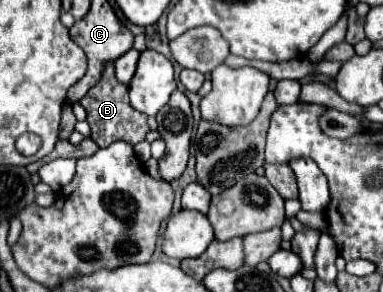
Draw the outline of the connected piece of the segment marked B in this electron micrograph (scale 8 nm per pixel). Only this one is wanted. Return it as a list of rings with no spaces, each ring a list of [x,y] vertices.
[[[113,62],[105,64],[101,80],[81,98],[79,104],[87,110],[87,122],[91,126],[91,138],[97,142],[99,148],[107,148],[111,142],[117,142],[117,140],[123,140],[123,142],[135,146],[135,144],[143,142],[145,134],[149,132],[147,116],[143,116],[141,112],[131,108],[127,86],[117,82]]]

